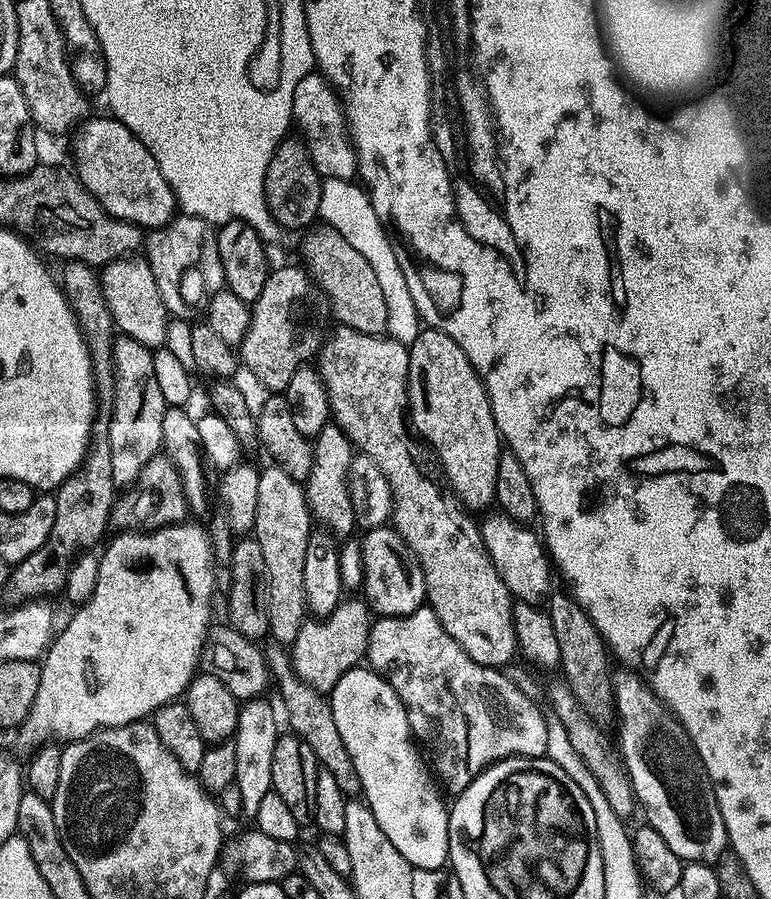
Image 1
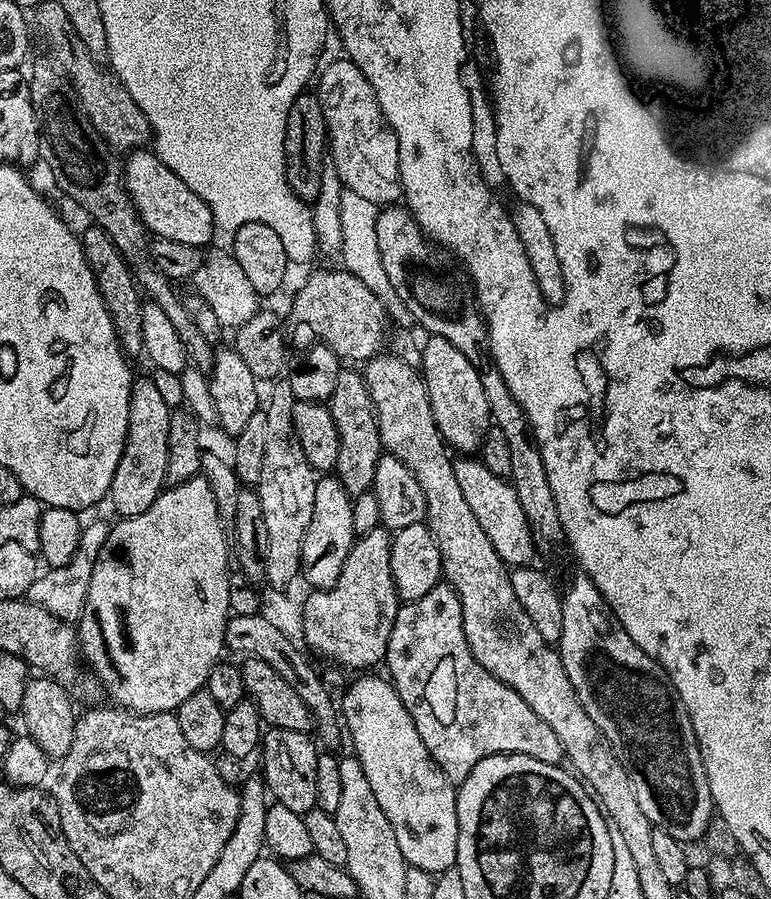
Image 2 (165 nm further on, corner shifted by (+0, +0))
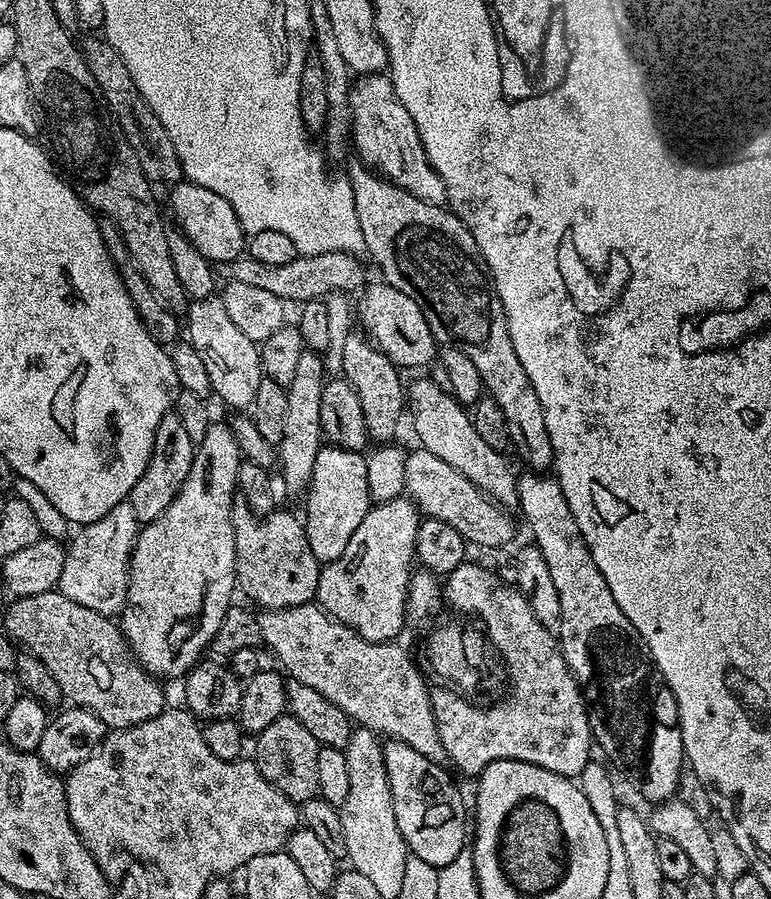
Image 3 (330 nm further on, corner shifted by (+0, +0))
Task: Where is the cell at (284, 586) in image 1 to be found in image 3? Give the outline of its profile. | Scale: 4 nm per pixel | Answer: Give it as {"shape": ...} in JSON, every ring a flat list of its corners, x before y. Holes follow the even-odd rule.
{"shape":[[305,350,298,358,294,382,286,394,286,422,278,445,278,469,284,484,292,492,303,493,314,474,314,458,318,458,324,431,320,425,320,406,325,381,324,357,319,352]]}

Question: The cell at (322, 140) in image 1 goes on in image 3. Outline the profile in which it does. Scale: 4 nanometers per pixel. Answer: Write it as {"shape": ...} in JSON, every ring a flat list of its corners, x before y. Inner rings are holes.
{"shape":[[384,74,360,76,353,83,348,100,352,104,350,144,360,155,357,157,373,172,404,188,406,194,414,194,414,198,422,198,422,202,430,202,430,206,445,207,446,182,430,166,422,138,418,138,418,126,414,126,410,110,402,106,402,98,398,98,391,79]]}

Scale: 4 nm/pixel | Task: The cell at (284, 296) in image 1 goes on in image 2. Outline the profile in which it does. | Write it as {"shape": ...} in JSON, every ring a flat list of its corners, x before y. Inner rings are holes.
{"shape":[[328,270,332,272,313,271,302,290,292,298,293,317,297,317,308,328,317,332,319,339,330,350,334,350,345,361,367,362,385,347,384,320,386,311,384,304,354,274,346,270]]}

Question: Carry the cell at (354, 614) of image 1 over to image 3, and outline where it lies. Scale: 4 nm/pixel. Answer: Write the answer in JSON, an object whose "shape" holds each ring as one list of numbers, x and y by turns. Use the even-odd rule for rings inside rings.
{"shape":[[404,496,394,498,390,502,373,503,366,518,358,522,358,530,350,534,346,550,342,550,338,558,321,567,315,603,328,615,341,620,347,628,353,628,358,636,370,642,386,644,395,641,396,635,404,628,404,616,406,617,408,612,408,581,414,571,416,539,421,519,420,509]]}

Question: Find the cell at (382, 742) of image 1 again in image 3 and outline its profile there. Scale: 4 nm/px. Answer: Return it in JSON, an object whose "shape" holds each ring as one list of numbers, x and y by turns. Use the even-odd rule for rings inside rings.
{"shape":[[395,738,389,739,383,747,394,818,409,853,438,870,454,862,454,858,465,851,466,836,464,840,464,800,455,782,448,777,449,769,440,768,444,766]]}

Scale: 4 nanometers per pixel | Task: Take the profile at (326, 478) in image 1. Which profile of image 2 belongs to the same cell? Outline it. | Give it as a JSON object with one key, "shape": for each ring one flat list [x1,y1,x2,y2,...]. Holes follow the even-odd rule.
{"shape":[[341,367,338,382,334,382,334,394,326,403,334,418,334,426,338,426,338,438,340,439,338,462,334,475,342,482,342,486,346,486,348,493,355,498,372,491,374,470,378,467,382,445,376,412,372,409,370,390,366,386,363,375,357,369,355,372,352,368,355,367]]}

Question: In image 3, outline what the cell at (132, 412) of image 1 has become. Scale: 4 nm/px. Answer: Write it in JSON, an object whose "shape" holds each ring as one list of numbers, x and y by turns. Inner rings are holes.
{"shape":[[175,411,167,412,158,422,158,430,154,434,154,452,150,454,150,462,142,478,138,478,134,490,130,490,126,501,130,506,134,506,134,514,141,525,157,520,166,510,166,506,174,502,182,482,186,482,190,474,190,466,195,453,194,443,189,434,186,434,186,429,176,417]]}

